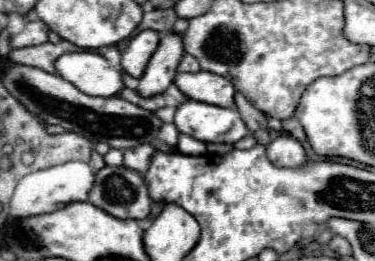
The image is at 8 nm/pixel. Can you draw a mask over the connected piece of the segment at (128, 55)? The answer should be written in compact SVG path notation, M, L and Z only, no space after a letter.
M143 30L139 32L127 46L127 50L121 56L121 68L133 76L133 78L141 78L143 70L147 68L147 62L151 58L151 54L155 52L159 44L159 34L155 30Z

